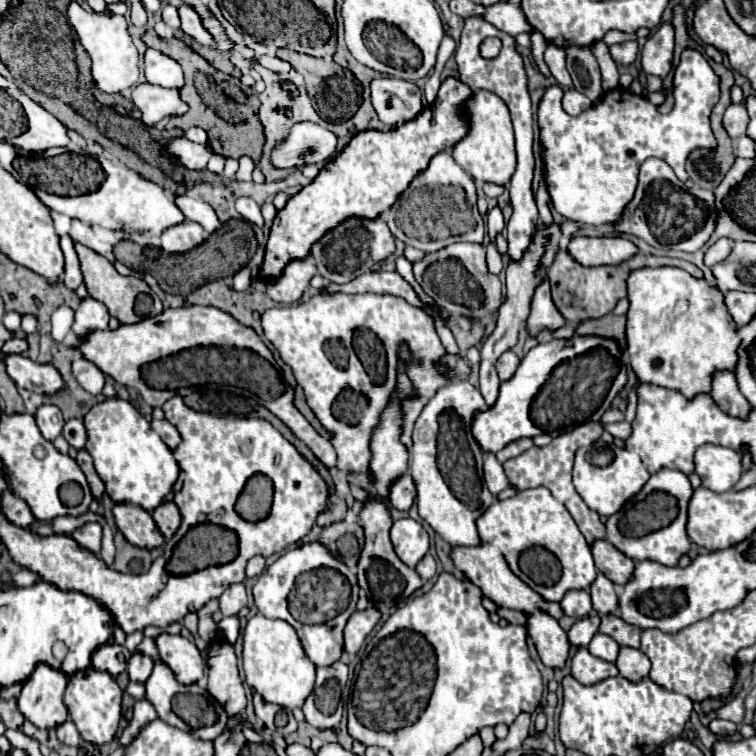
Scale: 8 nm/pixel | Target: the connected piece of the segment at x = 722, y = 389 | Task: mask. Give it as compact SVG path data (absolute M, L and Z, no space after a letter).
M716 370L712 374L710 396L720 406L722 412L726 412L730 416L748 416L750 404L742 396L742 392L738 390L734 372L730 372L730 370Z

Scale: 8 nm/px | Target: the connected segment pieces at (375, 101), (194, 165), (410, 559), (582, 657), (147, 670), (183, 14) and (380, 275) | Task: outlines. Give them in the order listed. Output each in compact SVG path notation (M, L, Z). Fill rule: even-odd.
M380 78L370 82L372 106L378 118L390 128L402 126L414 120L422 110L422 92L414 82L400 78Z
M174 138L164 146L164 152L184 164L190 170L204 170L206 168L206 146L194 144L188 138Z
M412 518L396 520L390 530L390 538L394 544L394 552L410 568L414 568L428 552L428 532L420 522Z
M578 648L578 652L572 658L572 676L586 686L618 674L615 663L604 662L604 660L592 656L588 648Z
M134 654L128 660L128 676L132 682L146 682L152 674L152 668L154 668L154 660L150 656Z
M182 4L178 8L180 12L180 20L182 20L182 32L192 36L196 42L206 44L206 46L214 46L214 36L204 28L200 14L196 14L196 10L188 4Z
M376 270L376 272L366 272L358 276L356 280L350 280L348 284L328 284L326 290L330 292L346 292L346 294L364 294L364 292L376 292L376 294L394 294L410 302L412 306L424 308L426 304L418 298L414 288L394 270Z

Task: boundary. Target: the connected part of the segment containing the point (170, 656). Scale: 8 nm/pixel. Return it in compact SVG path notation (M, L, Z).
M160 634L156 646L160 660L174 672L180 684L194 684L204 676L204 658L188 638L180 634Z

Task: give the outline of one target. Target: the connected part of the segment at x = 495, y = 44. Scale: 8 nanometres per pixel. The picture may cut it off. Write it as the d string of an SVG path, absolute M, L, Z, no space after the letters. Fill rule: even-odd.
M486 38L480 46L480 52L484 58L494 58L498 52L500 52L500 40L498 38Z

